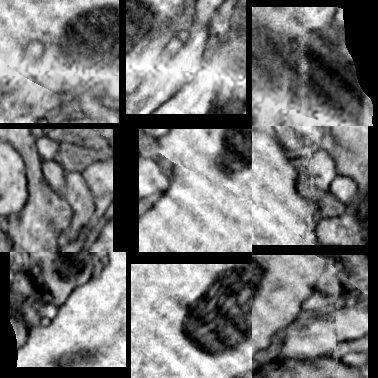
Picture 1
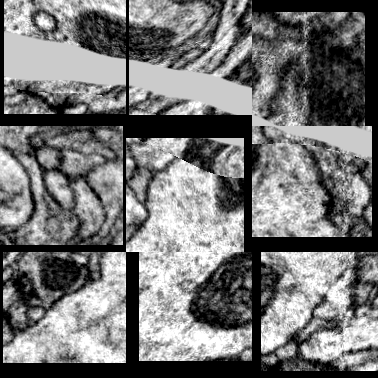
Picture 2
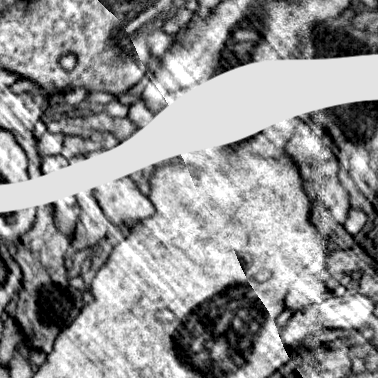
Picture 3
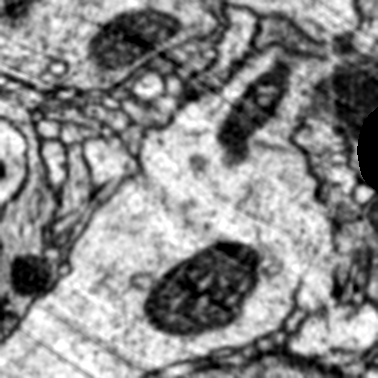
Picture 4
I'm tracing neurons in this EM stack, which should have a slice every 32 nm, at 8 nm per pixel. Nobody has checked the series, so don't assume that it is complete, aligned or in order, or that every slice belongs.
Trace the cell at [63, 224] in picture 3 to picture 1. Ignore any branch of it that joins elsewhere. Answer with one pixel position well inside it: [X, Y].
[54, 174]

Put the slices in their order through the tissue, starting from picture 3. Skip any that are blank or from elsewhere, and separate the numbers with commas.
3, 4, 2, 1

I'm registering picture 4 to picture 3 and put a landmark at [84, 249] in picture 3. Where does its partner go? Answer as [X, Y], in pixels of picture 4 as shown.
[65, 217]

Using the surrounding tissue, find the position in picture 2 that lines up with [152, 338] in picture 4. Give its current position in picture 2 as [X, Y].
[198, 333]

